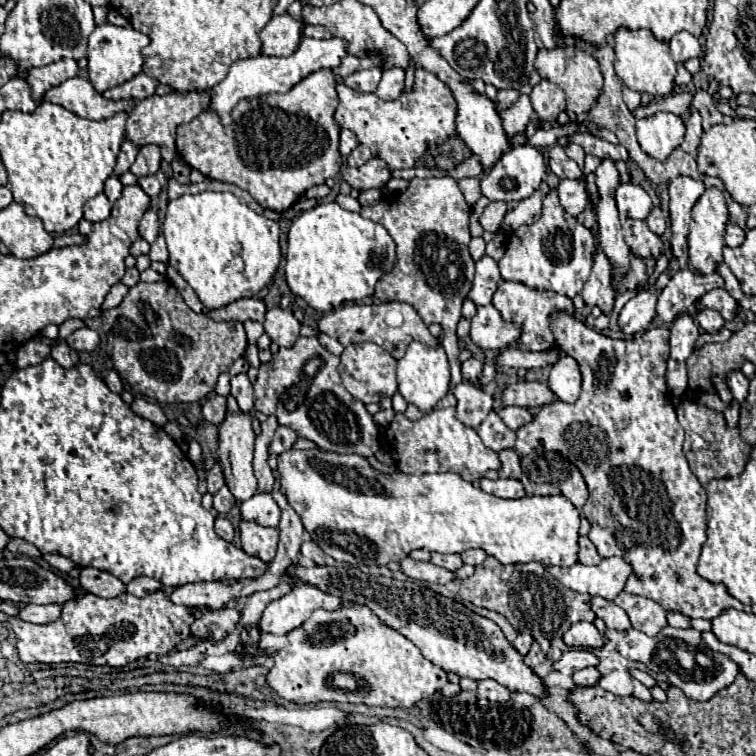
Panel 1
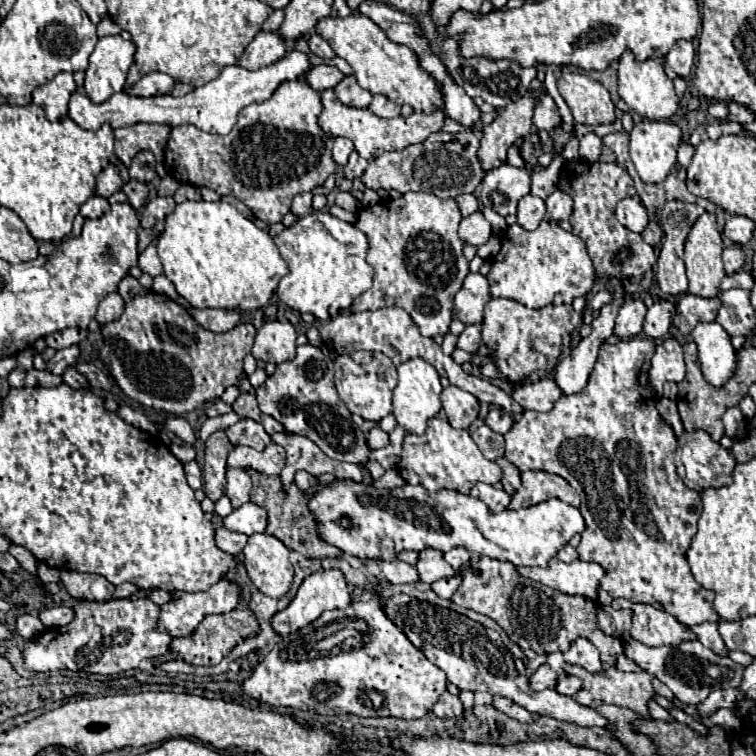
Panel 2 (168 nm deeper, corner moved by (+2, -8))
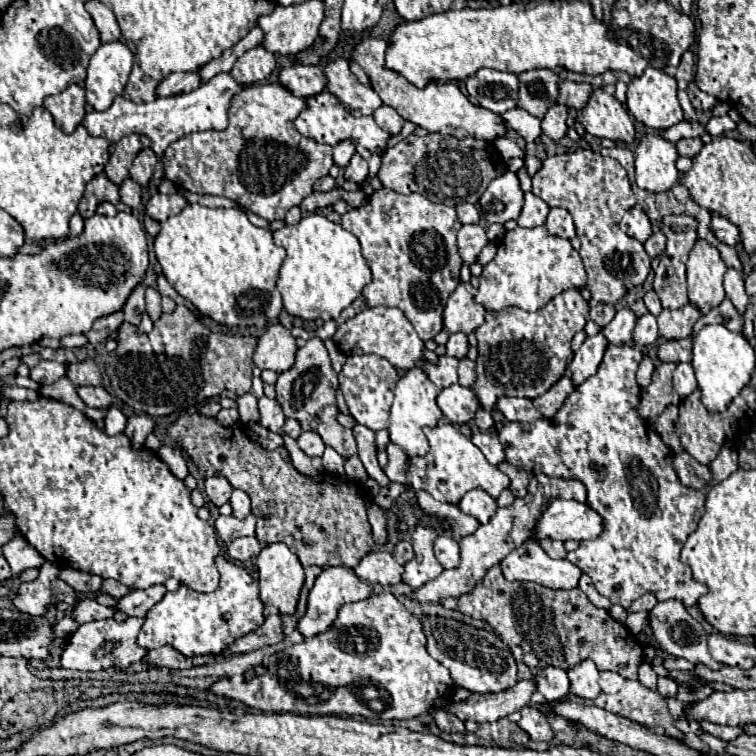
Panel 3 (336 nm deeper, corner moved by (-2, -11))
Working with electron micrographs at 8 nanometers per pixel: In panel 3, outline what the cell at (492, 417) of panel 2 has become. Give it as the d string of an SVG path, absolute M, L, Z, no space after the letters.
M480 408L480 410L476 412L474 422L476 422L476 426L482 428L482 430L494 430L494 428L496 428L496 420L494 420L492 412L488 412L488 410L484 410L484 408Z

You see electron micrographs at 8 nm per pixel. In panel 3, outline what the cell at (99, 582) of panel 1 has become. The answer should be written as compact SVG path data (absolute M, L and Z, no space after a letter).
M64 568L64 570L60 570L60 578L68 586L72 586L76 590L76 594L80 594L80 596L96 596L102 592L102 578L96 574L80 572L74 568Z

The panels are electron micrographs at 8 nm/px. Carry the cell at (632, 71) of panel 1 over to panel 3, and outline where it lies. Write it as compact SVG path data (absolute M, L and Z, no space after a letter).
M646 68L642 76L630 78L626 92L626 108L634 116L634 120L654 130L666 130L684 120L682 108L676 98L676 80L658 68Z

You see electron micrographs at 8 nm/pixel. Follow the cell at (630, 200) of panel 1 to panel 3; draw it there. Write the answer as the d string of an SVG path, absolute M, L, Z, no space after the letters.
M634 206L624 214L624 218L620 222L620 228L622 228L622 232L626 232L628 236L632 236L640 242L644 242L652 234L650 220L648 220L646 212L640 206Z

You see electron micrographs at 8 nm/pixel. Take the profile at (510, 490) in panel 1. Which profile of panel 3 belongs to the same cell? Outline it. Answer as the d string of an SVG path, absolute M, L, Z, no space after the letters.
M476 488L476 490L470 490L460 500L458 508L464 514L474 516L480 524L488 524L490 518L494 516L494 512L498 510L498 504L496 504L496 498L492 498L488 492L482 492L482 488Z

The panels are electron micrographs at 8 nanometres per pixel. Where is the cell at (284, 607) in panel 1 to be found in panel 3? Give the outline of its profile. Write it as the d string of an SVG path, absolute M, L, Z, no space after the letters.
M324 568L308 594L308 608L306 608L306 614L298 620L298 626L296 626L298 632L306 638L312 638L320 632L326 632L332 626L336 612L342 604L364 600L370 596L370 592L372 592L372 586L366 584L364 580L360 580L350 568Z

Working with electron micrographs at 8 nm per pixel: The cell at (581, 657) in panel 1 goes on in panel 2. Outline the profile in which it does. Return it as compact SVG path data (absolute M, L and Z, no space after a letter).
M540 665L528 679L530 689L534 691L542 691L542 689L550 689L552 687L552 669L548 665Z

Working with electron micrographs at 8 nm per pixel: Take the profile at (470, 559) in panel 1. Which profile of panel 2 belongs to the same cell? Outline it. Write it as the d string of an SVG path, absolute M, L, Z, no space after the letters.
M454 547L454 549L444 553L444 559L454 567L454 571L458 571L460 565L464 565L466 561L472 561L472 557L474 555L468 549L462 549L462 547Z

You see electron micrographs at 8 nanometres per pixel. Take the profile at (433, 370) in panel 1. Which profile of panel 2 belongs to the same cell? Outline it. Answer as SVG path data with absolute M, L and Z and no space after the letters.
M420 357L404 361L398 367L398 385L394 389L394 397L392 397L392 415L396 417L396 423L410 435L422 435L426 431L426 421L436 417L442 409L440 403L440 393L442 393L442 385L440 385L440 375L436 373L436 369L422 361Z

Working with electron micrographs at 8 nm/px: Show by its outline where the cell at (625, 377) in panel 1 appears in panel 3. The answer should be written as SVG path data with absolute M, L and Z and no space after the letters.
M608 346L598 372L582 386L574 388L552 420L538 418L530 424L508 422L498 430L498 436L506 452L506 462L512 466L522 468L528 474L542 472L552 478L576 478L586 486L586 504L602 516L604 530L598 538L580 542L578 550L568 552L566 560L586 572L602 596L610 598L612 604L630 606L636 598L650 592L658 598L658 602L674 598L686 608L692 608L698 604L700 596L708 592L708 588L692 578L690 566L680 562L680 550L704 516L706 496L700 490L686 488L678 480L672 466L672 450L662 442L652 424L642 420L636 412L640 400L636 370L640 360L642 352L636 346Z

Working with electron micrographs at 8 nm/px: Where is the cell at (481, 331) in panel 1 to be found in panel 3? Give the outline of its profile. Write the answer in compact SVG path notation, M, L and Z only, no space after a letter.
M450 334L450 340L446 344L446 350L448 350L448 356L454 356L454 358L464 358L468 354L468 334Z

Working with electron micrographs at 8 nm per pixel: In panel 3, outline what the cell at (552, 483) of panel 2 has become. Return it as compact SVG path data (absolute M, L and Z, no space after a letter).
M532 474L530 484L528 484L528 494L526 498L516 498L510 506L498 508L498 512L490 518L488 524L480 526L474 534L466 536L460 540L460 552L462 552L462 562L454 570L444 570L438 578L430 580L422 588L412 592L412 598L418 602L442 602L448 596L462 596L466 592L472 592L478 580L502 560L502 556L508 556L514 548L522 546L528 536L532 526L536 524L536 518L542 514L542 506L548 504L554 498L564 498L564 500L578 500L586 502L586 488L578 480L562 480L562 478L550 478L544 474Z

